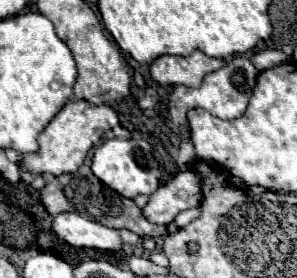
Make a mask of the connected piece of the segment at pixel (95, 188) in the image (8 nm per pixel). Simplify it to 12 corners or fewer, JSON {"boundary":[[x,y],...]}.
{"boundary":[[90,171],[60,175],[42,189],[50,215],[76,211],[112,229],[162,237],[132,199]]}

